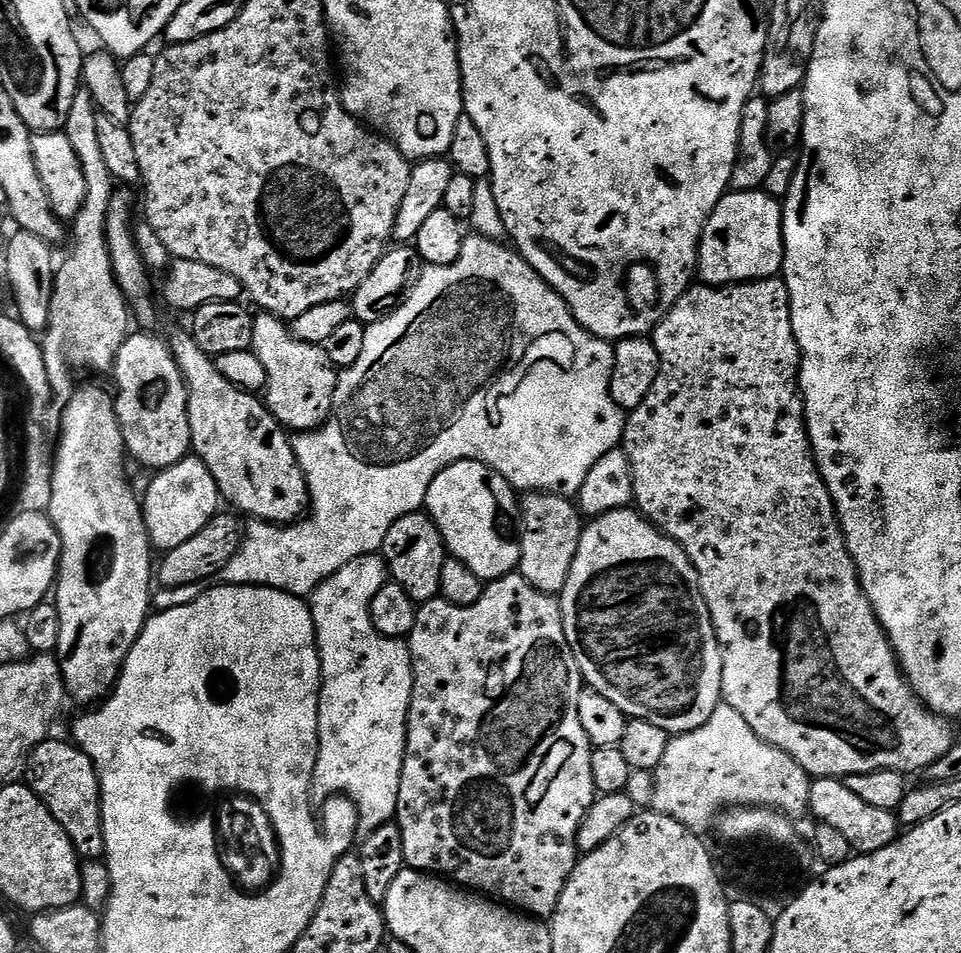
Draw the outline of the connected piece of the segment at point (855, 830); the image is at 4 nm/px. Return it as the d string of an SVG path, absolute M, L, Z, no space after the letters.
M821 776L813 779L810 786L809 806L811 815L819 823L835 826L843 834L852 847L853 853L877 852L896 841L901 835L902 825L896 812L878 810L878 806L866 806L862 798L857 798L845 786L843 779L834 776Z

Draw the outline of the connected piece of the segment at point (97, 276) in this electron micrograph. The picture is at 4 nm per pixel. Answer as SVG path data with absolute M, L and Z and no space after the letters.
M87 88L74 94L70 114L66 114L63 132L82 162L82 175L86 178L86 198L82 210L70 224L72 249L64 261L59 261L52 291L50 322L42 336L46 366L50 370L64 368L68 363L85 364L96 372L104 372L116 363L116 355L130 334L130 309L122 290L112 273L110 250L106 242L106 214L108 213L114 181L106 166L98 143L96 103Z

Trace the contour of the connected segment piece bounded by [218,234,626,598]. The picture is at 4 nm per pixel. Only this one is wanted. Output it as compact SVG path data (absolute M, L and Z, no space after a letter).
M465 235L458 262L450 266L427 265L421 271L418 286L414 286L411 294L386 318L367 325L362 358L337 375L332 415L319 428L301 432L292 440L292 449L296 452L300 469L308 483L310 515L287 526L253 519L249 523L252 525L247 525L238 554L234 554L234 558L230 558L228 565L220 571L219 581L273 588L301 598L311 597L313 590L326 582L326 578L341 570L342 566L346 566L346 562L379 553L386 542L386 534L390 534L390 526L394 526L398 518L406 518L406 514L421 511L430 490L430 482L434 482L434 478L443 468L459 460L477 460L490 466L495 472L505 476L513 488L524 494L558 492L562 496L575 497L582 490L582 482L586 482L586 474L594 470L594 462L598 462L602 454L610 454L615 448L621 447L624 439L626 413L616 405L610 394L615 353L615 347L609 341L590 334L574 319L564 299L520 257L515 247L485 236Z

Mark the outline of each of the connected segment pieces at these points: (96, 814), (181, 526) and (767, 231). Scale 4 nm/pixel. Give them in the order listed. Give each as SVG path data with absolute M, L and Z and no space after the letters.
M49 738L37 744L27 753L22 776L33 794L48 807L58 826L66 830L76 855L85 861L98 860L105 855L106 846L100 805L100 780L89 756L75 743L65 740Z
M194 454L179 460L174 466L161 468L142 492L142 507L148 537L153 549L163 554L174 550L174 546L182 546L202 526L206 526L221 511L222 497L218 490L218 482L214 482L214 474L206 470L206 462L202 462Z
M763 190L754 192L734 192L729 191L720 201L718 206L710 214L710 218L704 227L704 233L700 239L700 258L698 261L698 276L705 285L713 288L722 288L725 284L749 284L752 280L771 280L781 275L784 267L784 210L781 201L775 196L768 195Z

